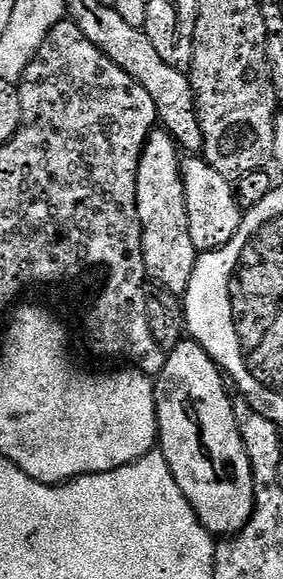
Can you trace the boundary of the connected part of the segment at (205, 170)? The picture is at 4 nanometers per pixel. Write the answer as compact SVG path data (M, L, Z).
M191 155L183 161L183 182L187 196L189 231L193 235L196 250L220 249L243 222L244 210L236 196L236 186L223 174L218 173L202 156Z

